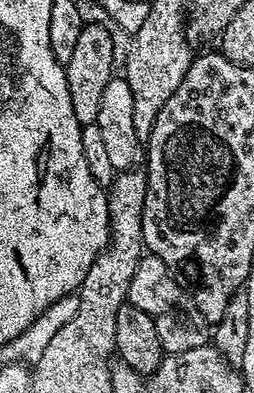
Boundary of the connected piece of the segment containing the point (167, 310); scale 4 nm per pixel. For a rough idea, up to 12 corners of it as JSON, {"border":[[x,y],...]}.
{"border":[[140,258],[127,304],[154,319],[165,354],[209,344],[179,277]]}

